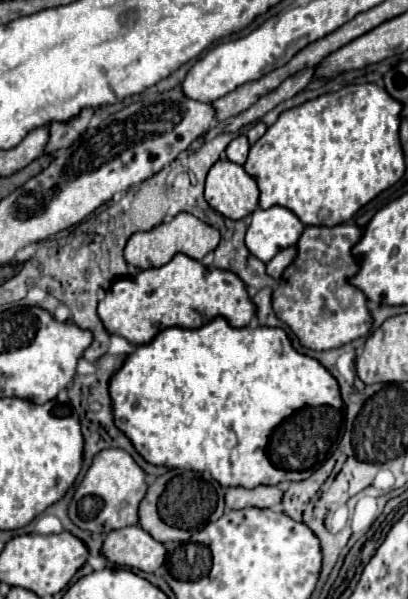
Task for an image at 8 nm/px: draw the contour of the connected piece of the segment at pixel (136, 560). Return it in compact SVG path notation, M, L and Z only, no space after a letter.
M127 526L121 530L113 530L105 536L101 554L117 564L137 568L141 572L155 572L165 562L165 548L157 540L153 540L139 526Z

